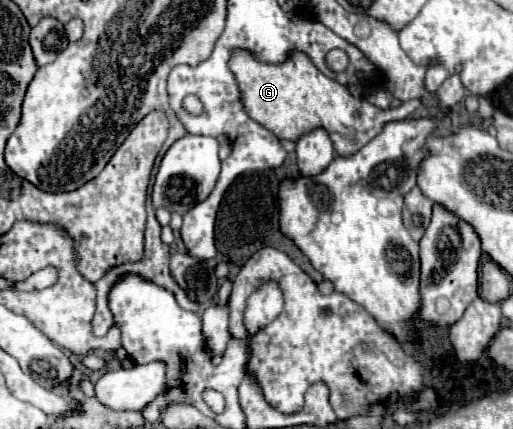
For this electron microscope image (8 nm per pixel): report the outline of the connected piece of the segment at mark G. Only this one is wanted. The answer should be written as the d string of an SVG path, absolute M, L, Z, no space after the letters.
M233 50L229 70L233 70L233 76L237 78L245 112L255 122L265 126L277 138L287 140L297 140L301 134L323 126L329 132L337 154L341 156L355 154L383 130L385 122L406 119L421 106L419 100L409 100L397 108L379 110L365 100L357 100L337 80L319 72L309 56L301 54L299 50L289 54L289 58L279 64L257 62L249 50Z

